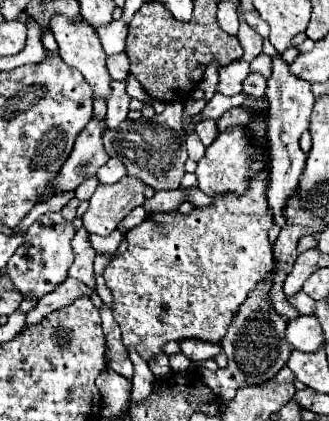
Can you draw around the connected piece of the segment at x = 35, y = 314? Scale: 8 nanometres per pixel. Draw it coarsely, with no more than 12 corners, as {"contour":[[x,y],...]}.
{"contour":[[67,277],[25,315],[25,327],[71,305],[89,289]]}

